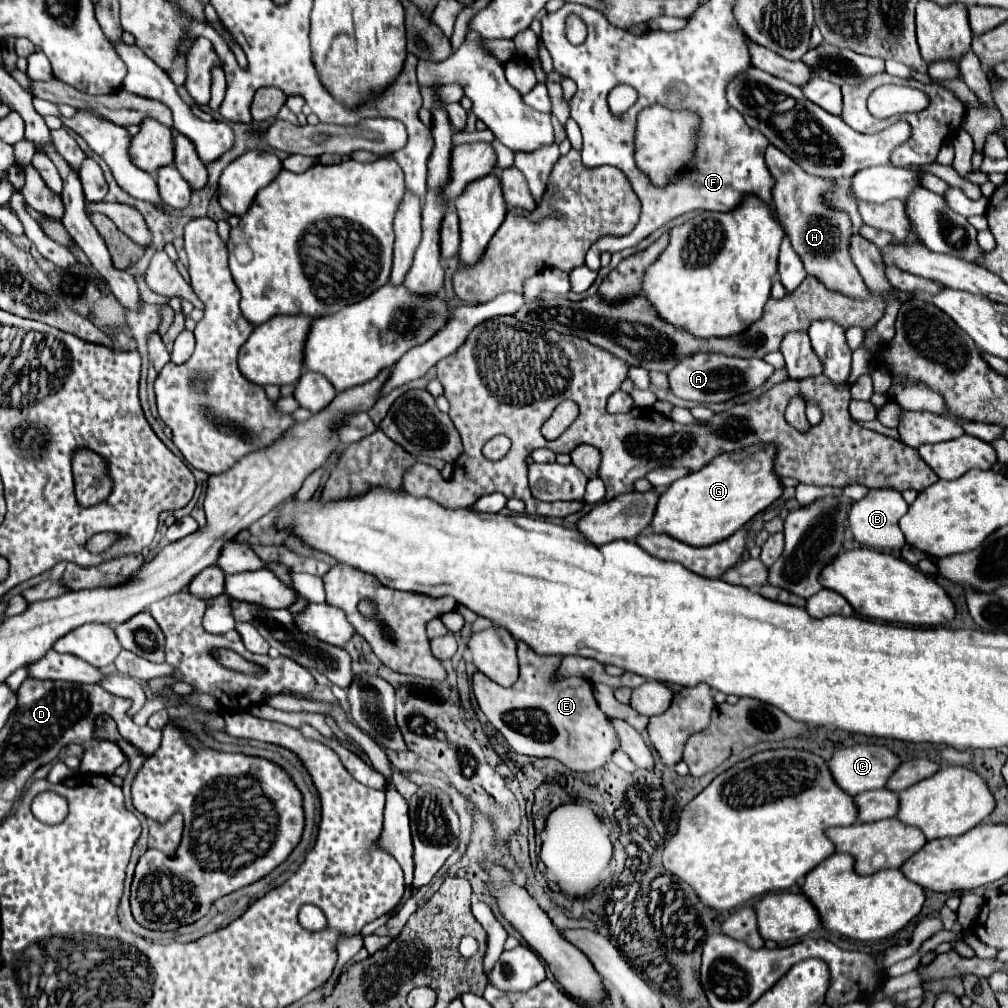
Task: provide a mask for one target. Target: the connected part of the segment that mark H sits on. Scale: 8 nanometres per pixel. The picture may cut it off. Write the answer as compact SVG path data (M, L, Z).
M775 146L767 148L765 160L767 160L769 172L777 180L773 188L775 212L785 232L789 234L793 248L797 250L797 254L801 254L807 274L825 282L829 290L837 290L853 298L867 298L869 296L867 286L863 278L857 274L857 268L853 268L853 262L849 258L849 238L851 238L849 216L827 208L821 198L823 192L831 186L831 182L805 174L797 164L791 162L789 156L781 154L781 150L777 150Z

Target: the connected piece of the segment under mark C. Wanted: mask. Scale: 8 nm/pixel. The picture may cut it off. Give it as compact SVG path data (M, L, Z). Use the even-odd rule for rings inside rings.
M857 744L857 746L841 748L829 760L829 768L835 782L839 782L839 786L851 796L857 796L867 790L885 788L889 776L899 768L899 764L901 764L901 758L883 744Z

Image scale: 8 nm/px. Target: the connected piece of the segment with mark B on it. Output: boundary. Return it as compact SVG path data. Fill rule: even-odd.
M871 488L865 498L853 502L849 506L849 522L853 536L859 544L869 548L883 548L883 550L897 550L903 548L905 538L899 530L899 518L907 512L907 502L903 500L901 492L893 488Z

